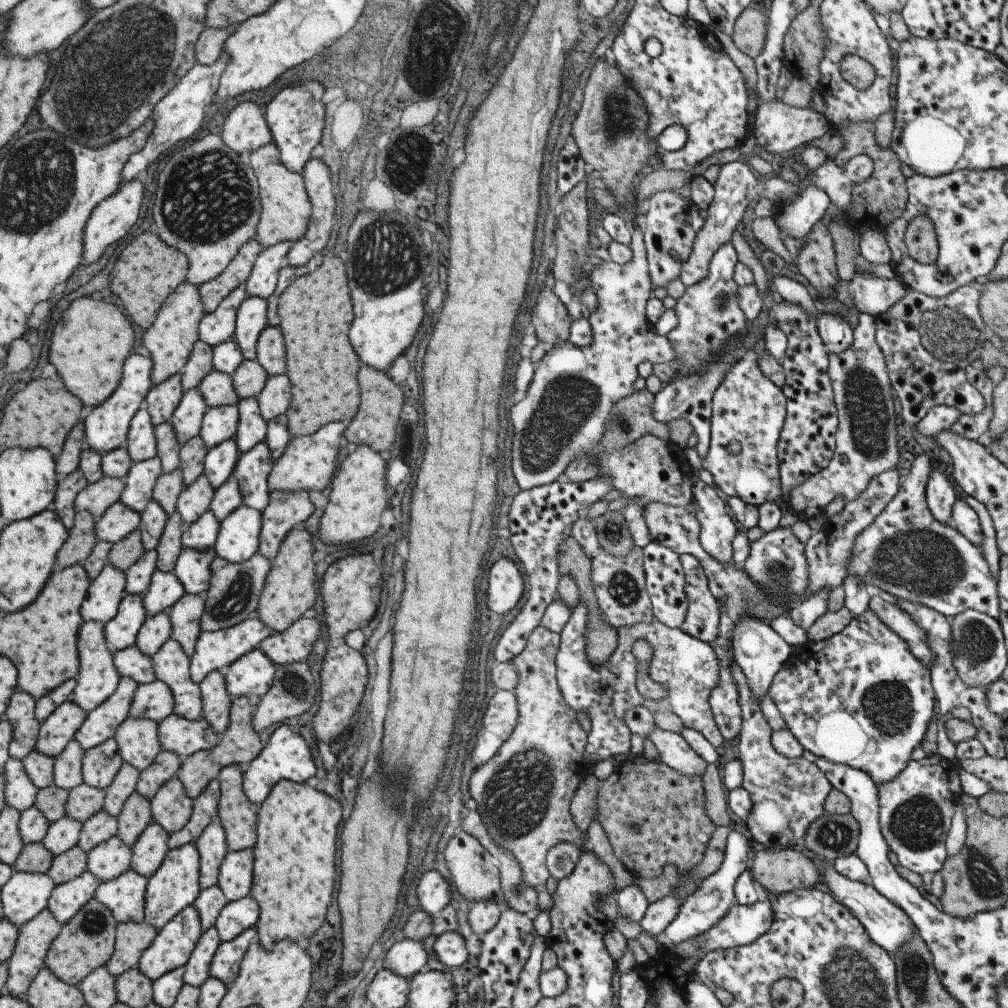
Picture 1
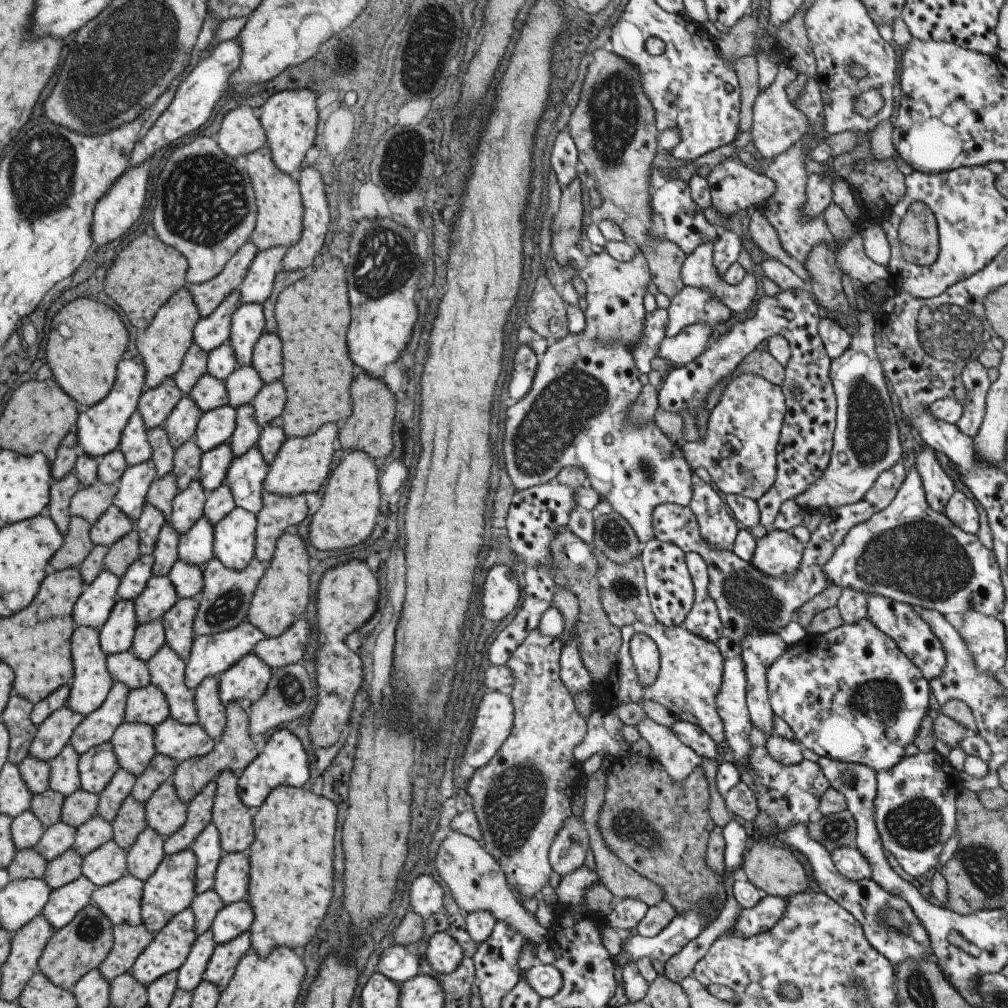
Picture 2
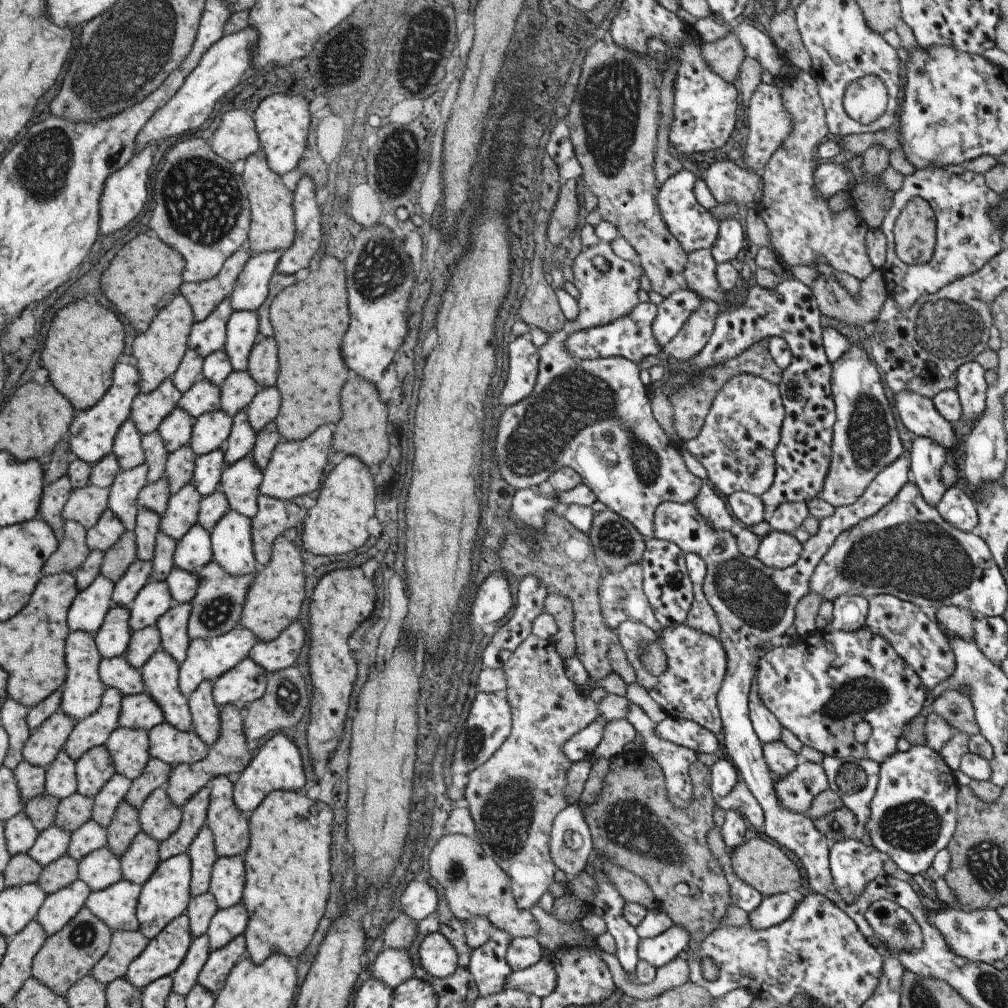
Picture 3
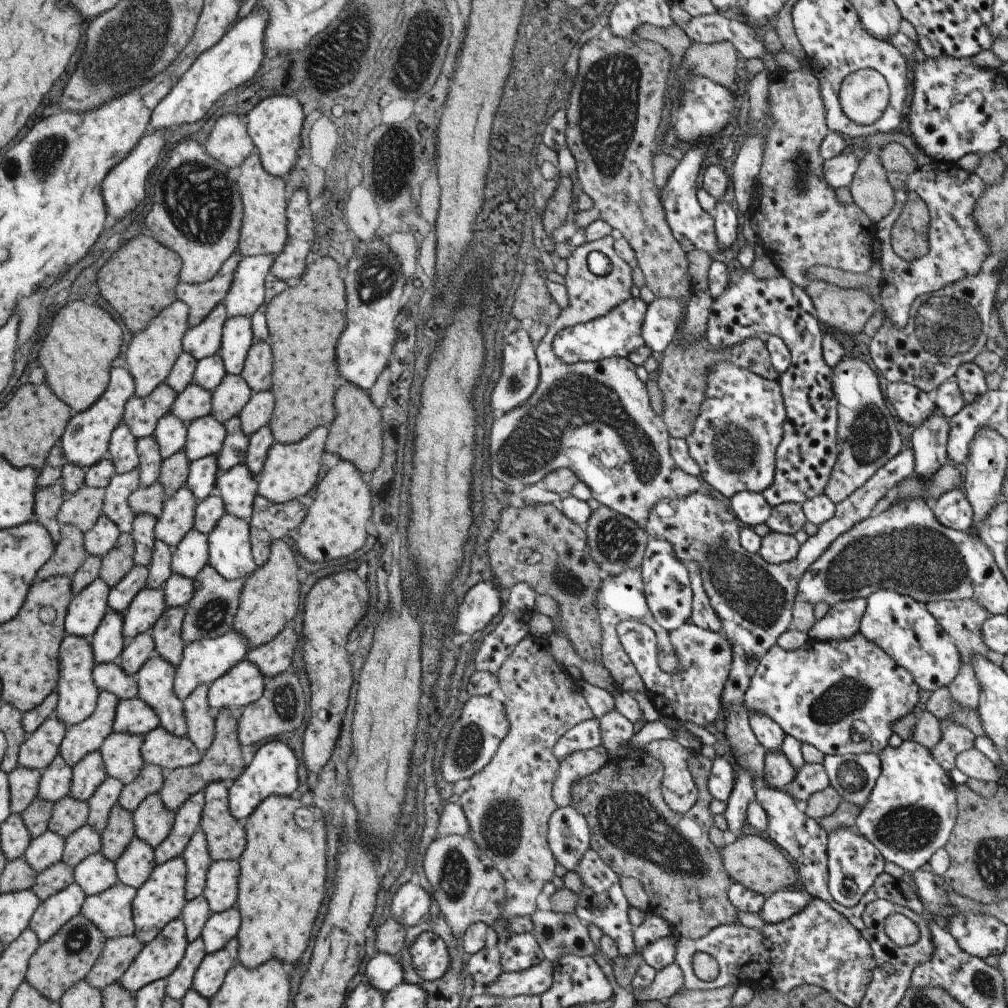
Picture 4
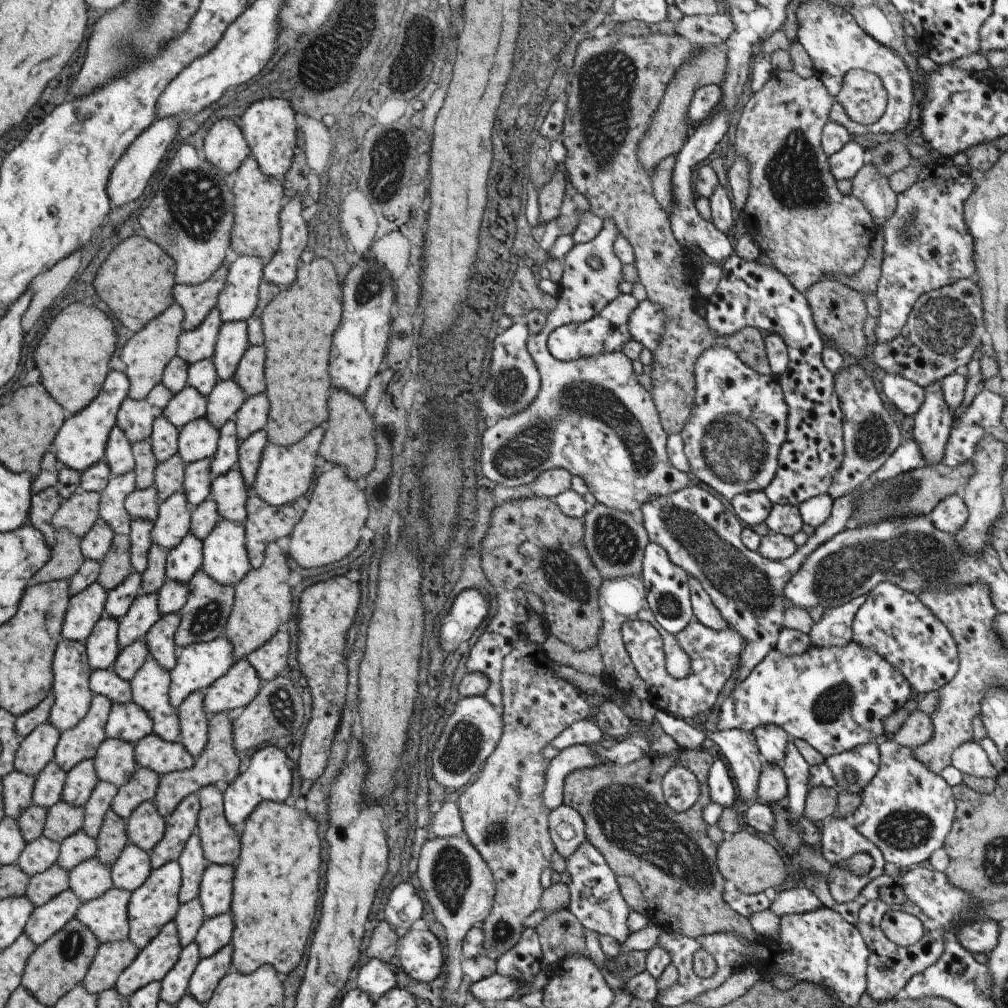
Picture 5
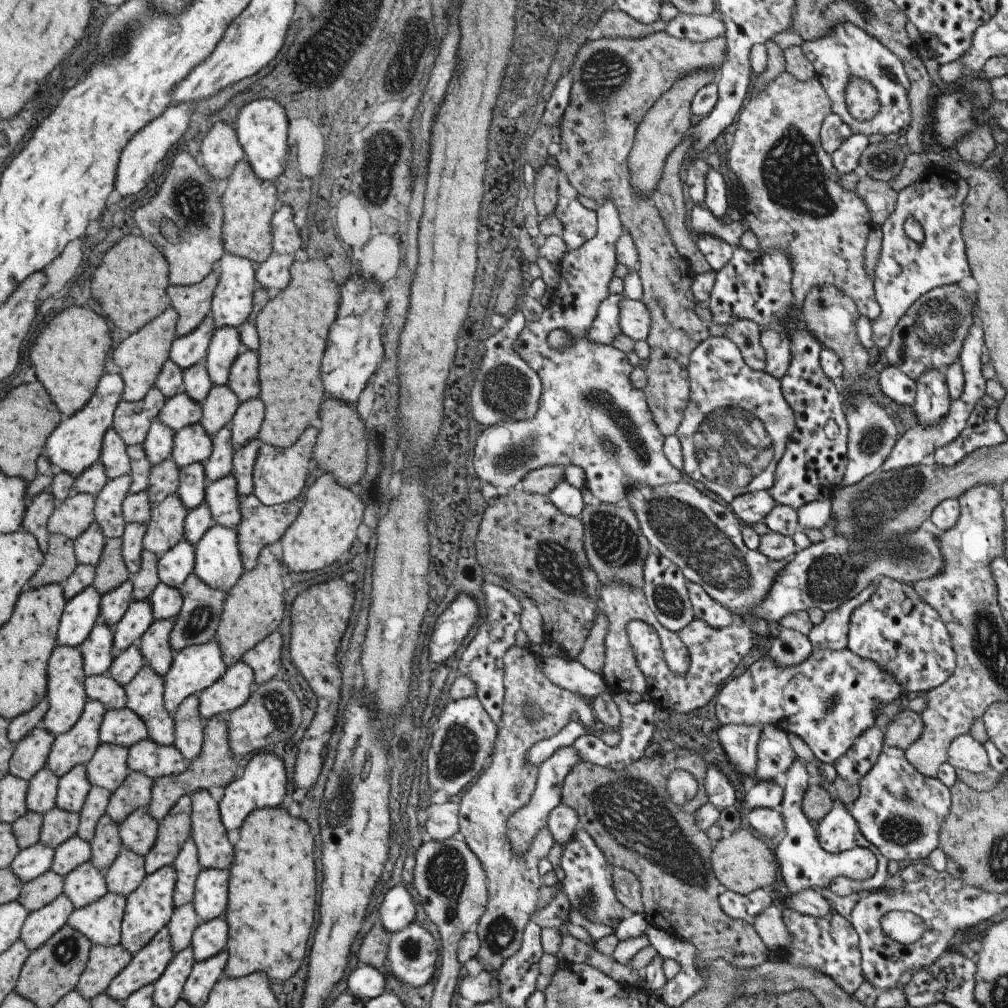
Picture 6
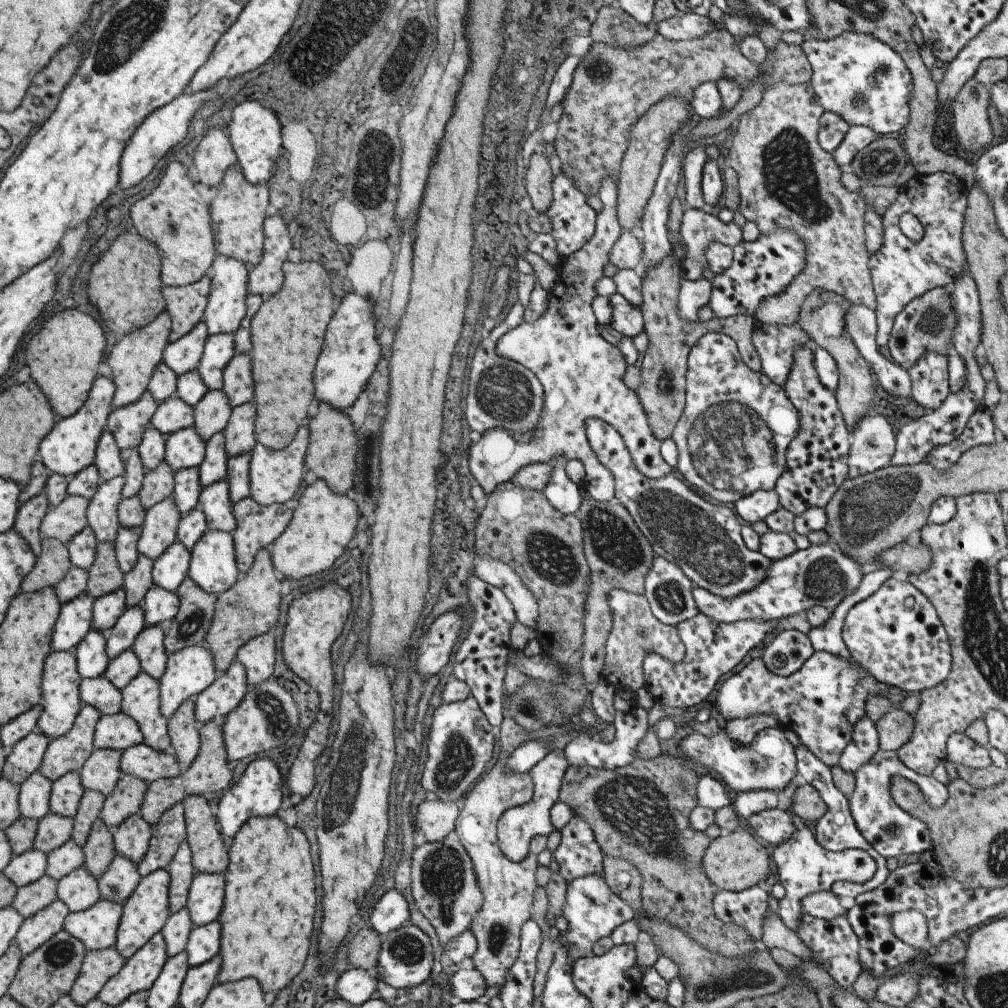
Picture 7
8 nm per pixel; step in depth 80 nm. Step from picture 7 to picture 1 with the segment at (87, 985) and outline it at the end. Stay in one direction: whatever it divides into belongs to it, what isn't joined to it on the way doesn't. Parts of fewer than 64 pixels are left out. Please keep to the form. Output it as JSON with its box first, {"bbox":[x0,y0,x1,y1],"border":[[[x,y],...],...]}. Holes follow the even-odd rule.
{"bbox":[105,921,157,977],"border":[[[145,921],[117,923],[114,929],[114,949],[105,966],[109,974],[116,977],[136,966],[157,930]]]}

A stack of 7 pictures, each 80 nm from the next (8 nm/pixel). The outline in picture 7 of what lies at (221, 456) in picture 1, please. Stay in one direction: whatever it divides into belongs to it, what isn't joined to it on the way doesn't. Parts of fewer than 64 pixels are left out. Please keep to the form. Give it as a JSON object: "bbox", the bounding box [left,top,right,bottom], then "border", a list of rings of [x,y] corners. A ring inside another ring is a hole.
{"bbox":[171,467,201,516],"border":[[[189,467],[174,472],[171,498],[174,500],[181,516],[197,506],[200,490],[201,486],[196,467]]]}

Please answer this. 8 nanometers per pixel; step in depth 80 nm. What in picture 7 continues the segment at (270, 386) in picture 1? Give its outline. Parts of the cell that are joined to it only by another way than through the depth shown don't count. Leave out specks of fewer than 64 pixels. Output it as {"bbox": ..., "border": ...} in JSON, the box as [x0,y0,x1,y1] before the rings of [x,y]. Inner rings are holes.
{"bbox":[222,401,256,456],"border":[[[252,401],[232,408],[229,420],[222,430],[227,456],[237,456],[251,450],[255,443],[255,422],[256,406]]]}

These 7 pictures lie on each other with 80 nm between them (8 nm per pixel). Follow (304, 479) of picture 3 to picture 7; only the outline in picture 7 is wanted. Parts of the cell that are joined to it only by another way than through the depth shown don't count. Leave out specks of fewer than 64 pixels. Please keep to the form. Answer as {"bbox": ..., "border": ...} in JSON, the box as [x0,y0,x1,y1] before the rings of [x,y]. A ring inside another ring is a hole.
{"bbox":[248,426,308,506],"border":[[[300,426],[291,442],[282,449],[270,449],[261,443],[255,442],[250,450],[248,464],[249,497],[261,506],[283,503],[293,498],[299,490],[301,474],[303,474],[304,456],[308,445],[308,427]]]}

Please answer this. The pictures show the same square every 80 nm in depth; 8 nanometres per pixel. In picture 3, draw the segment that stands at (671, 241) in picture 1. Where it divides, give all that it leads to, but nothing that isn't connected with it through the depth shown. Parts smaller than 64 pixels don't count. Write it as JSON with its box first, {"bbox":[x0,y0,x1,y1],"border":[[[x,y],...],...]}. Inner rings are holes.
{"bbox":[655,170,718,254],"border":[[[679,170],[677,174],[673,174],[668,180],[665,180],[655,194],[655,202],[657,202],[657,208],[659,208],[661,218],[665,222],[665,228],[679,242],[681,249],[686,254],[693,253],[698,249],[709,251],[717,237],[718,222],[710,212],[699,206],[693,196],[693,184],[697,179],[690,171]]]}

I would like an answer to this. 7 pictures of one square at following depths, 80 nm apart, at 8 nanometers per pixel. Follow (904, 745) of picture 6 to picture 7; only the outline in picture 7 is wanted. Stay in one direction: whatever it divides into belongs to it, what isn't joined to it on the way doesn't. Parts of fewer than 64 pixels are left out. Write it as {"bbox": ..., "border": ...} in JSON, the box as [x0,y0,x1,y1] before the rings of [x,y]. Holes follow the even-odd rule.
{"bbox":[875,708,914,751],"border":[[[893,708],[875,724],[878,736],[878,748],[884,751],[896,751],[911,736],[914,720],[911,714],[900,708]]]}

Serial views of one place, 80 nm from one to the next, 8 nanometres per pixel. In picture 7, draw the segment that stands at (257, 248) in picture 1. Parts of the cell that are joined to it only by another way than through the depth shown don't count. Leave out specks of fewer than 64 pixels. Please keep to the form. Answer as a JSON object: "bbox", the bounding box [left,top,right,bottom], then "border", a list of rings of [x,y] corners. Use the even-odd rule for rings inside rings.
{"bbox":[162,274,209,343],"border":[[[209,274],[203,275],[197,282],[188,285],[180,287],[162,286],[164,310],[171,319],[169,343],[179,340],[199,321],[203,320],[209,291]]]}

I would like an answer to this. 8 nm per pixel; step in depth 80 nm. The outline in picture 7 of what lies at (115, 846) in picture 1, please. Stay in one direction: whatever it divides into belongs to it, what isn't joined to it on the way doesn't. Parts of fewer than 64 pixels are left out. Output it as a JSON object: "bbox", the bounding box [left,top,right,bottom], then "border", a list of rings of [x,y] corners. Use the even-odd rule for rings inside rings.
{"bbox":[56,867,100,913],"border":[[[77,867],[57,881],[56,898],[62,900],[71,913],[85,910],[100,899],[97,879],[85,867]]]}

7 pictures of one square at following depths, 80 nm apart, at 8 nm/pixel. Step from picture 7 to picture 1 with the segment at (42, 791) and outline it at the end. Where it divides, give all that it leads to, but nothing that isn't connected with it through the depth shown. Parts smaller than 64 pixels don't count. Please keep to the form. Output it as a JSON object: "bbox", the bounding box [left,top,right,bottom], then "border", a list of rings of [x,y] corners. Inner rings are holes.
{"bbox":[53,739,84,791],"border":[[[71,739],[65,745],[65,748],[54,757],[53,784],[68,791],[81,784],[81,759],[84,752],[75,739]]]}

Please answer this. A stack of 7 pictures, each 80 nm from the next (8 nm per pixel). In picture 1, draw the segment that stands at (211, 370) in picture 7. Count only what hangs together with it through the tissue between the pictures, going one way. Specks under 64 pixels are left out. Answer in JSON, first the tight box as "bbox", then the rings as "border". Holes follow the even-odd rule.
{"bbox":[233,295,267,359],"border":[[[249,295],[237,307],[233,340],[239,345],[243,359],[256,358],[259,333],[267,326],[266,299]]]}

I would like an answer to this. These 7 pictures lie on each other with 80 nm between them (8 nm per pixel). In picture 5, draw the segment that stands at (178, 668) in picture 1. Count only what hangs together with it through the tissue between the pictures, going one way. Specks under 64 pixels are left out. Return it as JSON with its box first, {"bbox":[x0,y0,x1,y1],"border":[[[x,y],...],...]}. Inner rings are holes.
{"bbox":[129,657,179,742],"border":[[[150,657],[129,681],[131,702],[137,704],[151,720],[152,733],[165,742],[175,742],[179,722],[175,708],[169,706],[169,672]]]}

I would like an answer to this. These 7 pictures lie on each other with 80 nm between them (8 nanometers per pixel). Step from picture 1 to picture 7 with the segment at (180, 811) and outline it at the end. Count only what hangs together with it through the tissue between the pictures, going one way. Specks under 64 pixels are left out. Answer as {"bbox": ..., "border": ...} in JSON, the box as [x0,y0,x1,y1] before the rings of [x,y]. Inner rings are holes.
{"bbox":[113,812,152,864],"border":[[[139,812],[128,816],[113,830],[115,855],[127,857],[137,864],[147,850],[151,835],[152,826],[143,820]]]}

